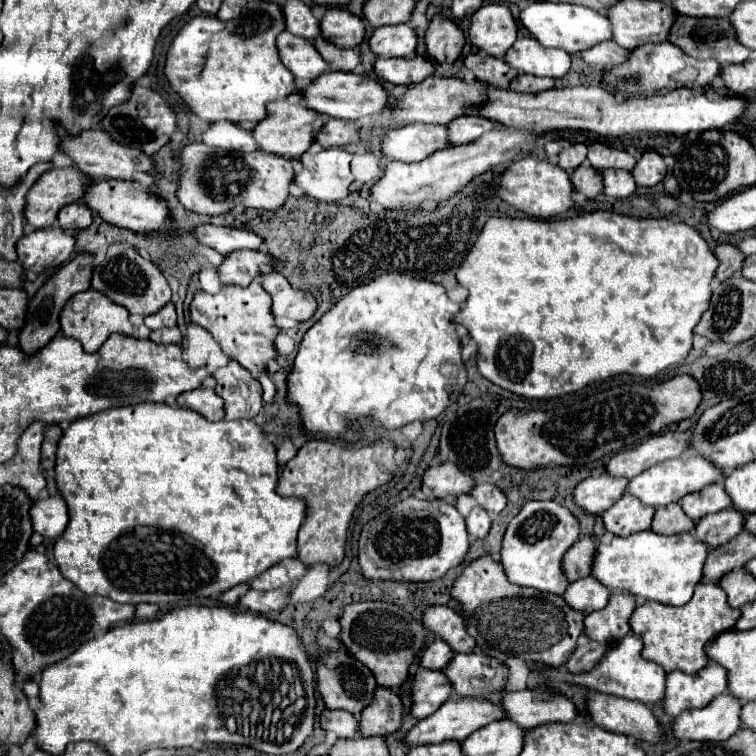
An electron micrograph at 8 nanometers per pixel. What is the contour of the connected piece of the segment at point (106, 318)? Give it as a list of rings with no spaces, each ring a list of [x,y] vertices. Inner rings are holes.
[[[87,289],[79,295],[75,295],[67,307],[61,313],[61,331],[65,337],[73,337],[77,341],[81,341],[83,349],[87,353],[95,353],[109,335],[113,333],[121,333],[121,335],[133,335],[133,325],[129,321],[129,311],[117,303],[113,303],[109,297],[105,297],[103,293],[95,291],[95,289]]]

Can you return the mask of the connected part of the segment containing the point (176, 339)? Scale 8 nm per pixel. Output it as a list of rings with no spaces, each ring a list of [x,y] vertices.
[[[167,329],[167,331],[153,331],[149,339],[155,343],[181,343],[183,335],[179,329]]]

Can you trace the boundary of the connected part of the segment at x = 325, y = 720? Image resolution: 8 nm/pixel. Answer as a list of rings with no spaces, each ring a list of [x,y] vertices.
[[[323,711],[321,727],[325,731],[337,733],[341,739],[357,739],[359,733],[359,719],[347,711]]]

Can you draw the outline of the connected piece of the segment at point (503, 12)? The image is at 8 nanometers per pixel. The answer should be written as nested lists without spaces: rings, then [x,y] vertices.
[[[485,3],[471,17],[469,39],[479,47],[479,51],[503,59],[517,39],[517,21],[507,5]]]

